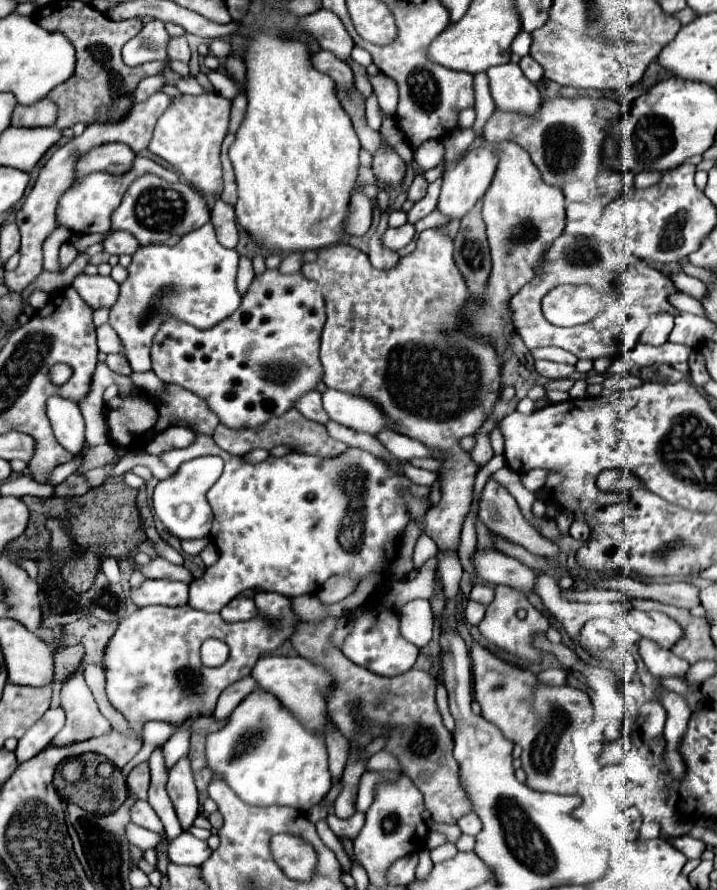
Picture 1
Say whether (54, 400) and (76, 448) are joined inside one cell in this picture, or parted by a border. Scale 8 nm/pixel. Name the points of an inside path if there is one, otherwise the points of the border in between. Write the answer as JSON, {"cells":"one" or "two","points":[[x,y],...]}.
{"cells":"one","points":[[63,424]]}

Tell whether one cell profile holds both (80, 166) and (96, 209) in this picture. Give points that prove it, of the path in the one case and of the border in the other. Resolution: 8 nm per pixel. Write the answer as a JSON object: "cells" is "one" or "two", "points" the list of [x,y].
{"cells":"two","points":[[87,177],[91,175],[91,173],[95,174],[98,172],[113,172]]}

